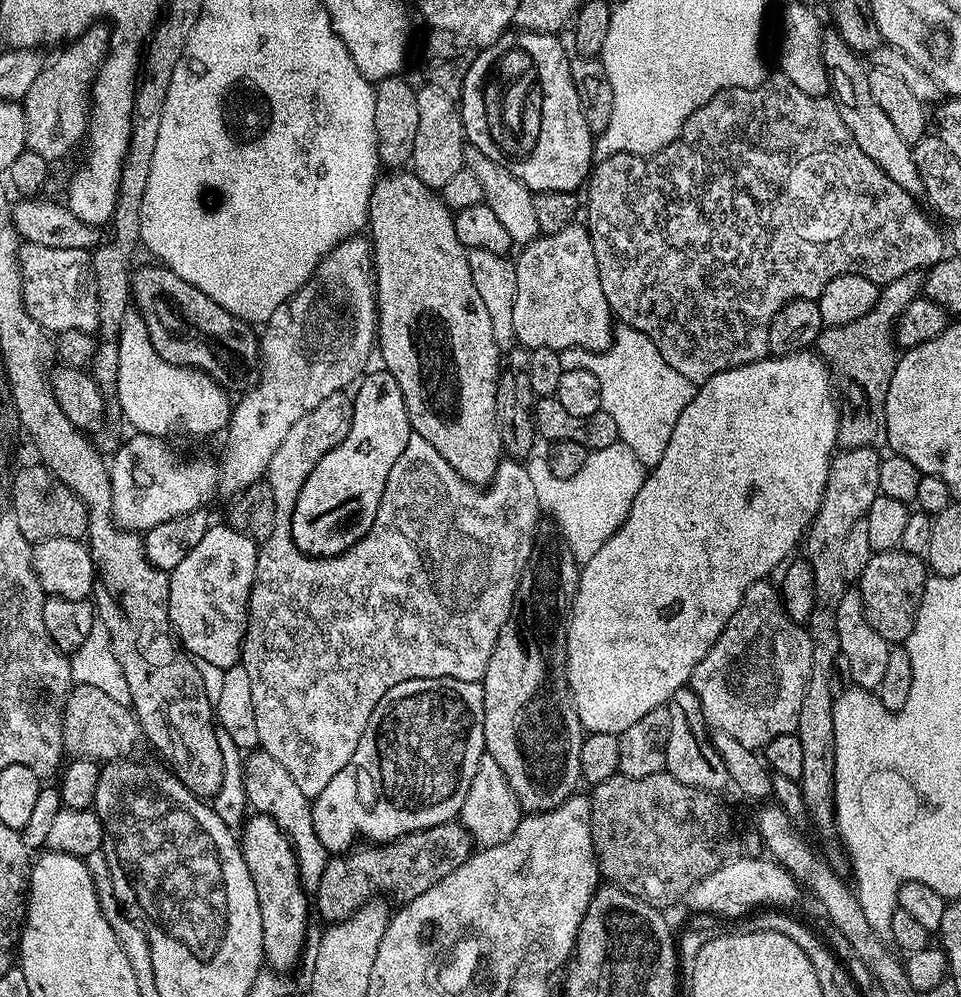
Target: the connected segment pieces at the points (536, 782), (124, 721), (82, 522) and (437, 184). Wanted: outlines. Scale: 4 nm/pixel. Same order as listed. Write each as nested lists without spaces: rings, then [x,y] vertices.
[[[553,534],[539,541],[532,550],[532,556],[528,559],[528,565],[524,567],[522,578],[518,582],[516,591],[516,601],[512,604],[512,613],[502,626],[498,642],[490,654],[490,662],[484,671],[484,751],[490,758],[502,766],[502,774],[506,774],[506,782],[510,782],[510,790],[518,798],[521,809],[525,813],[549,812],[554,810],[562,802],[566,802],[577,791],[576,783],[581,783],[580,755],[582,754],[582,742],[584,741],[586,730],[580,724],[580,719],[576,713],[576,708],[572,705],[572,694],[568,690],[568,655],[566,654],[566,634],[568,633],[568,614],[572,611],[572,599],[576,597],[576,587],[580,581],[580,568],[576,563],[574,554],[564,543],[559,535]]]
[[[76,684],[68,693],[62,704],[62,738],[64,739],[64,751],[69,757],[81,760],[94,760],[97,762],[112,762],[117,758],[128,758],[136,748],[136,743],[141,743],[142,733],[140,723],[136,721],[136,713],[129,705],[122,702],[114,702],[110,694],[102,694],[102,690],[94,690],[94,686]]]
[[[39,462],[28,464],[12,480],[10,510],[18,522],[18,530],[30,542],[54,538],[80,540],[88,530],[88,511],[76,493],[71,492],[49,468]]]
[[[425,83],[416,88],[418,98],[418,134],[414,134],[414,150],[410,161],[411,171],[426,186],[443,190],[446,182],[454,178],[464,166],[464,149],[466,137],[464,123],[460,117],[460,109],[457,101],[446,90],[438,90],[438,86]]]

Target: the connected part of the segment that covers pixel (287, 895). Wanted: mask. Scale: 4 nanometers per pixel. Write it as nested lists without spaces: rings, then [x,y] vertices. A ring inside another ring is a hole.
[[[252,814],[243,823],[238,836],[240,852],[244,856],[246,866],[250,870],[250,878],[254,878],[254,886],[258,894],[258,906],[262,910],[262,946],[264,959],[277,973],[284,974],[300,960],[300,951],[304,948],[304,939],[308,936],[308,908],[310,912],[310,896],[306,891],[299,872],[299,864],[293,844],[288,835],[279,828],[278,821],[261,814]]]

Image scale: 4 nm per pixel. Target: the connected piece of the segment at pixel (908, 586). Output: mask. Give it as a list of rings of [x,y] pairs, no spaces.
[[[903,550],[895,552],[873,552],[866,570],[862,570],[858,591],[870,626],[882,634],[890,646],[900,646],[914,630],[918,606],[922,602],[924,584],[930,575],[925,561],[919,556]]]

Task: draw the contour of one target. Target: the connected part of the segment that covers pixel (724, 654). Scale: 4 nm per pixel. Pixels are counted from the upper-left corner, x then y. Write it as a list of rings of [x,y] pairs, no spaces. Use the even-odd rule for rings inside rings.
[[[763,579],[748,587],[738,610],[730,622],[726,622],[706,658],[696,664],[690,681],[707,723],[753,750],[762,750],[774,738],[795,733],[798,710],[802,710],[802,694],[806,694],[812,665],[812,643],[807,627],[792,621],[790,614],[786,614],[779,591],[768,583],[767,579]]]

